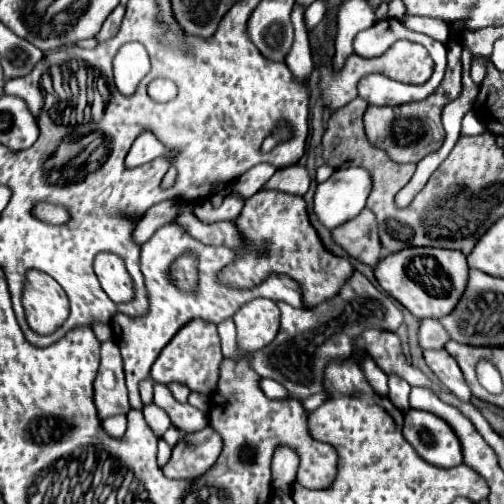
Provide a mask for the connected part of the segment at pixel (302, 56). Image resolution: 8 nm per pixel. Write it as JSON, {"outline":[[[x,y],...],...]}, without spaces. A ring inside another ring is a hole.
{"outline":[[[307,34],[295,36],[293,50],[287,54],[285,64],[293,72],[293,76],[299,78],[299,82],[305,84],[309,80],[309,76],[313,72],[313,60],[311,60],[311,48],[309,48]]]}

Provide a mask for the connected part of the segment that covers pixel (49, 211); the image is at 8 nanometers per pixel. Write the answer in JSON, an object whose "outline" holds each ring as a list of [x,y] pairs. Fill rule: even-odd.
{"outline":[[[37,206],[35,214],[45,220],[45,222],[51,222],[51,224],[63,224],[65,220],[69,220],[69,214],[65,208],[61,206]]]}

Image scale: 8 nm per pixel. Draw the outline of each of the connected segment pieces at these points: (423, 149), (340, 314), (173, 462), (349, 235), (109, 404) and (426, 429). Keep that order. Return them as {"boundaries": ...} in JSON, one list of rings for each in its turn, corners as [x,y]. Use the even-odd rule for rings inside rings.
{"boundaries":[[[[453,22],[451,24],[451,36],[447,42],[447,70],[441,86],[427,96],[425,100],[419,102],[409,102],[393,108],[379,108],[379,106],[369,106],[365,110],[363,122],[365,122],[365,132],[367,138],[373,146],[383,148],[391,160],[395,162],[419,162],[425,154],[437,150],[443,140],[445,140],[445,130],[441,124],[441,110],[447,102],[455,100],[463,86],[461,86],[461,44],[459,44],[459,34],[465,30],[465,22]]],[[[355,272],[353,278],[343,286],[343,290],[335,298],[331,298],[331,302],[323,302],[323,306],[317,306],[313,310],[295,310],[285,302],[277,302],[277,308],[281,312],[279,332],[269,346],[257,352],[251,354],[241,352],[237,345],[236,329],[232,319],[221,322],[217,330],[225,358],[241,360],[241,356],[245,356],[245,360],[259,376],[277,380],[281,386],[289,390],[291,398],[295,400],[305,400],[321,392],[323,368],[333,358],[349,356],[353,352],[353,342],[357,342],[365,330],[377,328],[395,332],[403,322],[403,314],[395,306],[395,302],[383,290],[375,288],[361,272]]],[[[207,424],[199,432],[183,434],[181,440],[173,446],[169,462],[163,466],[167,478],[199,478],[213,462],[219,458],[223,448],[221,436]]],[[[367,208],[353,220],[337,226],[337,230],[333,230],[331,236],[351,258],[367,266],[375,266],[381,258],[377,220],[375,214]]],[[[113,340],[101,342],[101,366],[95,380],[93,400],[99,420],[115,414],[127,414],[129,410],[123,358]]],[[[409,410],[405,414],[403,436],[417,454],[433,466],[453,468],[463,462],[463,450],[457,434],[451,426],[443,424],[443,418],[431,412]]]]}

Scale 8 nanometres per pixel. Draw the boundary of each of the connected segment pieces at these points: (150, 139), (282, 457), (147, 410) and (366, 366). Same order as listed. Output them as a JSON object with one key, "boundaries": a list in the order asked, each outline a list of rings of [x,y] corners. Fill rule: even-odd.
{"boundaries":[[[[150,131],[142,132],[137,140],[133,142],[125,166],[139,166],[145,164],[157,156],[163,156],[167,152],[167,148],[157,140],[153,133]]],[[[279,444],[275,448],[273,464],[271,464],[271,470],[273,470],[273,488],[281,486],[287,492],[291,492],[291,482],[295,478],[297,466],[299,466],[299,454],[291,446]]],[[[155,404],[143,406],[143,414],[145,414],[145,420],[147,420],[149,428],[155,432],[155,436],[163,436],[165,430],[171,426],[169,414],[163,408],[155,406]]],[[[363,358],[363,370],[365,370],[365,376],[369,378],[369,384],[379,394],[387,394],[387,374],[371,358]]]]}

